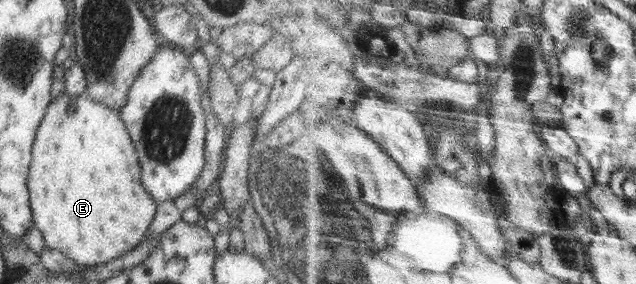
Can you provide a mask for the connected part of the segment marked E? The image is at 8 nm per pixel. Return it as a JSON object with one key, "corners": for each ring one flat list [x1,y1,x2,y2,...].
{"corners":[[65,93,55,99,53,98,49,102,45,115,37,128,36,136,32,143,31,155,28,194,32,212,32,224,35,224,35,228,41,231,41,236,43,236,43,240,46,242,46,247,61,250,63,255,69,257,79,267,91,267,122,257,141,243,142,237,149,231,149,227,151,227,153,219,155,219,158,203,151,198,149,193,145,192,145,187,141,183,140,163,135,146,129,137,129,132,126,130,120,114,116,110,92,100,87,95,76,96]]}

